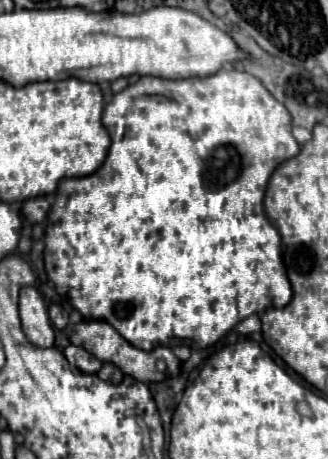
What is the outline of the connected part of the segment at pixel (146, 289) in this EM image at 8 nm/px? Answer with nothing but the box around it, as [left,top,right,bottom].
[44,68,300,350]

